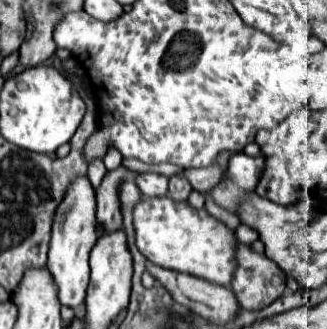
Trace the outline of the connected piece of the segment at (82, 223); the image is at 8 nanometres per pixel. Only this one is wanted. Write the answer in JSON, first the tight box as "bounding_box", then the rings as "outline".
{"bounding_box":[47,176,97,310],"outline":[[[87,176],[75,178],[67,186],[67,194],[63,202],[55,210],[55,220],[51,228],[51,242],[49,242],[49,260],[47,268],[51,270],[57,288],[59,288],[59,302],[77,310],[83,306],[83,298],[89,284],[89,252],[97,242],[97,222],[95,222],[95,190]]]}

